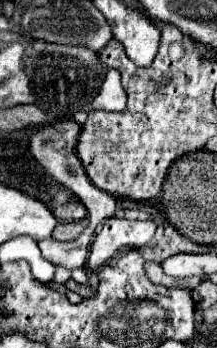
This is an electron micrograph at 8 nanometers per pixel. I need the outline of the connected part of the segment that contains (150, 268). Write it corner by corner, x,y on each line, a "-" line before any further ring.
145,262
145,274
153,284
163,284
163,286
179,286
179,288
191,288
195,280
199,278
189,278
189,280
177,280
177,278
169,278
161,266
157,262

